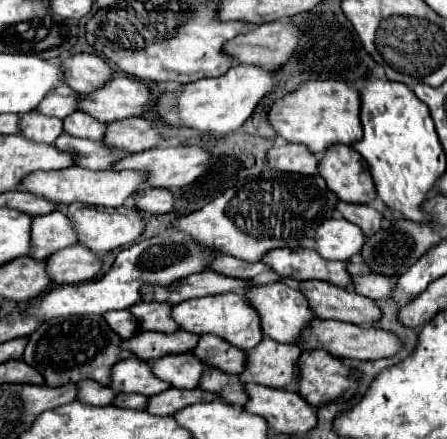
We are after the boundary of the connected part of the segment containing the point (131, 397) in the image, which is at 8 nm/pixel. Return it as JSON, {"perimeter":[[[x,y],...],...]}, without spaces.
{"perimeter":[[[118,394],[116,398],[114,398],[114,402],[112,404],[116,404],[116,406],[122,406],[122,408],[134,408],[134,410],[142,410],[142,408],[146,408],[146,396],[142,396],[142,394]]]}

